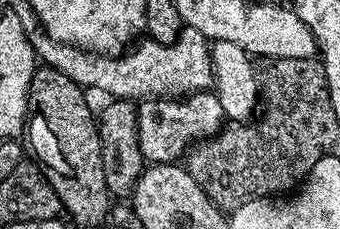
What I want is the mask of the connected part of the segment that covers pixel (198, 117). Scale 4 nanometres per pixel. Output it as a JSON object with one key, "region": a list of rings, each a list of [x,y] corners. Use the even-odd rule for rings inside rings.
{"region":[[[211,91],[188,93],[182,99],[147,99],[138,106],[137,112],[143,160],[157,165],[178,162],[192,143],[215,136],[225,124],[221,103]]]}

